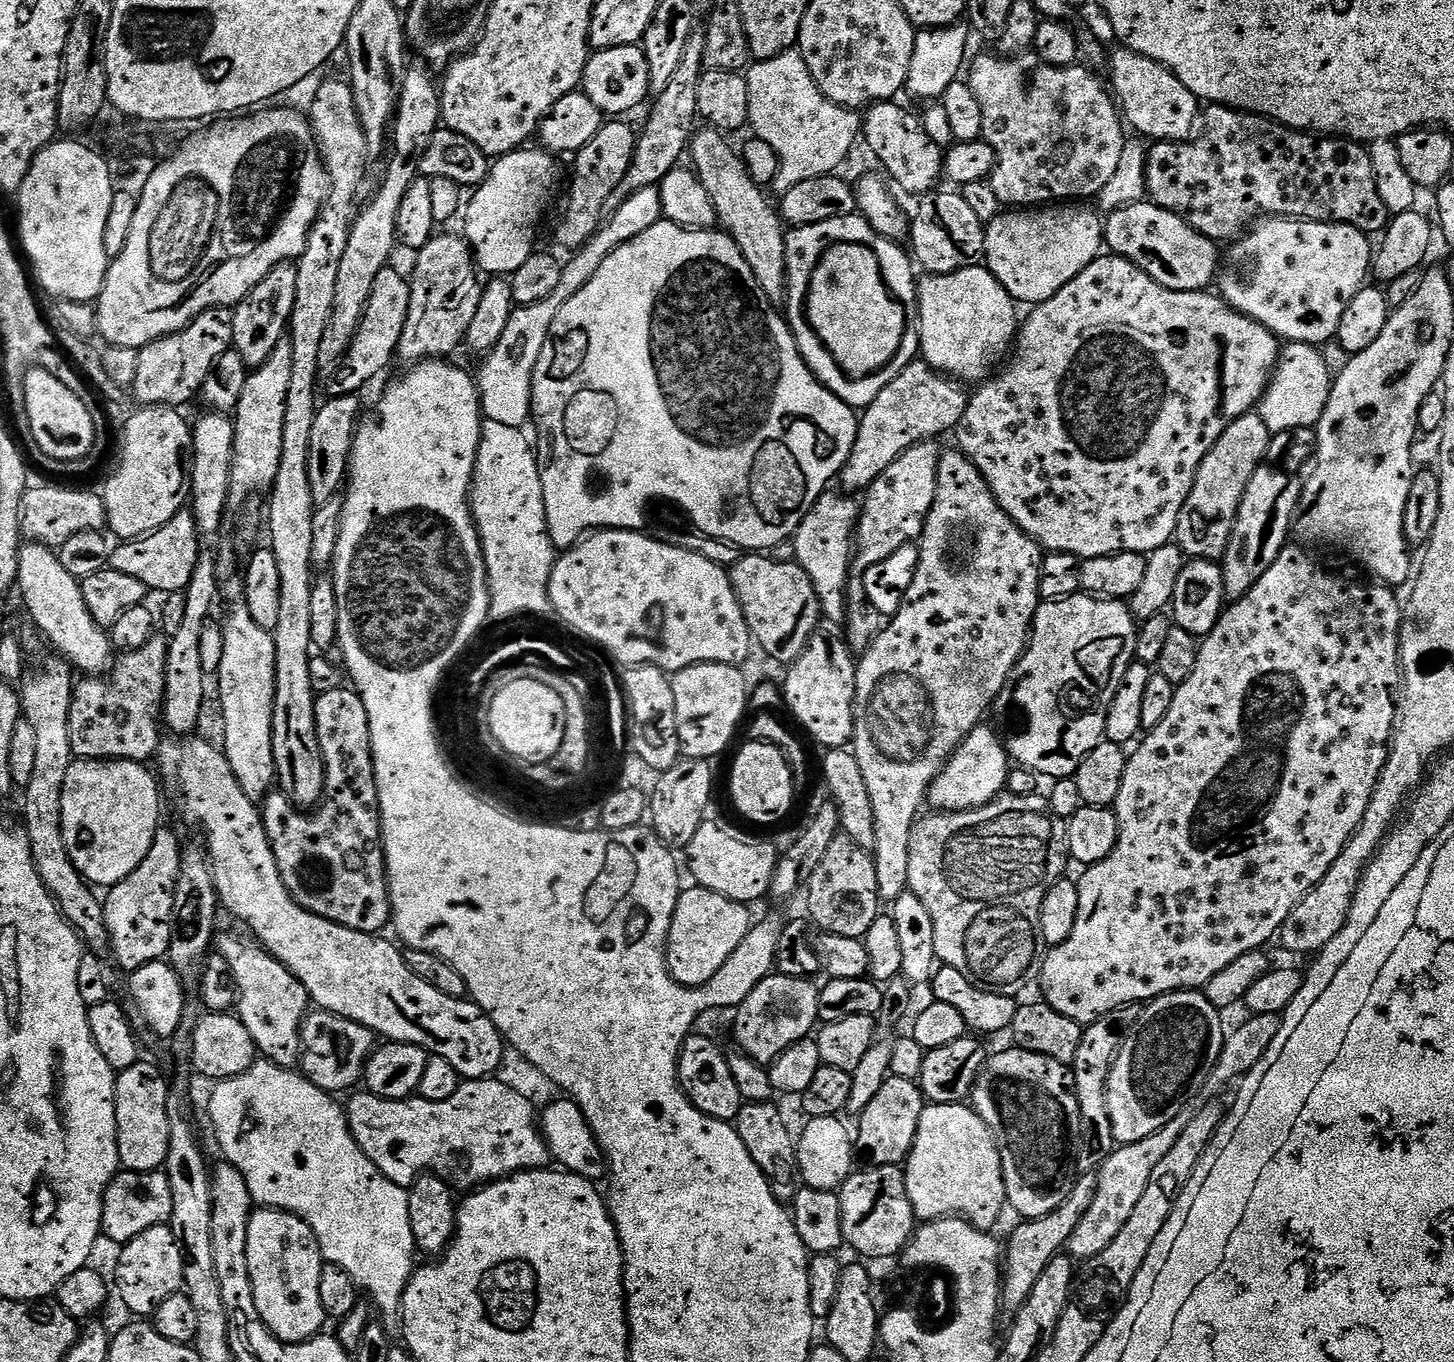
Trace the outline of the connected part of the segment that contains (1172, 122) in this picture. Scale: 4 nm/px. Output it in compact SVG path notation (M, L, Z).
M1123 46L1117 49L1117 52L1113 56L1111 53L1110 56L1110 88L1118 101L1123 119L1130 128L1132 123L1132 128L1136 131L1133 133L1152 142L1189 139L1202 116L1201 101L1197 100L1193 92L1186 90L1186 86L1182 86L1175 72L1169 70L1165 64L1154 62L1154 58L1146 58Z

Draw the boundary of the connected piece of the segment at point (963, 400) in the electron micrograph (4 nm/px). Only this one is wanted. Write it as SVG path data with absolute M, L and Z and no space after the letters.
M922 358L905 366L902 374L863 409L850 458L838 477L839 487L848 494L863 493L907 448L923 440L936 440L943 432L951 433L966 414L970 392L964 388L961 381L937 372Z

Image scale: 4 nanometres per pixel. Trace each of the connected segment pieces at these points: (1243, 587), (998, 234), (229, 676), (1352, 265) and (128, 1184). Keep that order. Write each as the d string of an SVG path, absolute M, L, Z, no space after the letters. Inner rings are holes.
M1311 428L1278 432L1271 437L1266 457L1267 462L1254 470L1254 474L1242 494L1234 530L1230 534L1230 542L1222 557L1224 594L1229 601L1243 598L1250 590L1250 586L1254 586L1254 582L1258 582L1258 578L1262 578L1262 574L1266 574L1266 570L1270 570L1270 566L1274 566L1274 558L1278 558L1278 554L1289 543L1292 522L1296 518L1296 507L1304 489L1305 477L1302 473L1313 463L1315 450L1316 434Z
M1072 202L1067 206L1044 206L1039 210L1004 210L986 226L983 259L988 271L996 275L998 282L1002 282L1013 300L1025 300L1028 306L1035 306L1054 298L1054 294L1058 294L1062 286L1082 274L1082 270L1086 270L1086 266L1090 266L1090 262L1101 255L1104 238L1101 213L1095 207L1080 207L1084 206Z
M238 602L228 612L228 617L223 617L222 627L224 630L224 645L222 646L222 666L218 666L214 680L216 680L216 688L220 691L220 716L224 719L224 744L222 743L222 751L225 758L230 762L230 770L234 770L234 778L238 778L238 786L242 786L242 790L246 790L246 794L252 800L257 802L263 801L269 792L273 791L274 785L277 783L276 767L274 766L274 742L272 741L272 719L274 718L274 694L276 693L276 647L274 646L274 638L271 632L268 632L262 626L258 626L258 622L254 620L250 614L248 606L244 602Z
M1283 216L1261 218L1229 247L1233 248L1228 253L1223 253L1218 269L1219 295L1234 311L1266 326L1281 341L1323 346L1328 341L1335 341L1350 298L1369 283L1374 244L1368 240L1371 240L1369 233L1349 224L1323 224L1317 220L1294 220Z
M121 1170L110 1182L104 1195L104 1223L102 1232L105 1237L123 1246L130 1243L142 1230L150 1230L159 1224L168 1224L174 1210L174 1198L170 1195L170 1182L167 1171L130 1172Z

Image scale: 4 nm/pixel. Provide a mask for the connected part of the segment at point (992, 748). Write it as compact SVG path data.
M981 726L974 729L956 748L944 769L936 776L926 797L929 805L945 812L965 812L989 804L1005 791L1010 771L1010 757L1003 739L992 728Z

